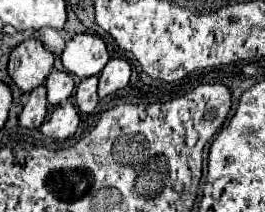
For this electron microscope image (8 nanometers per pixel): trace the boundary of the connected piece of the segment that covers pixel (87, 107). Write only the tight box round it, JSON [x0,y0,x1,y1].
[77,76,99,114]

